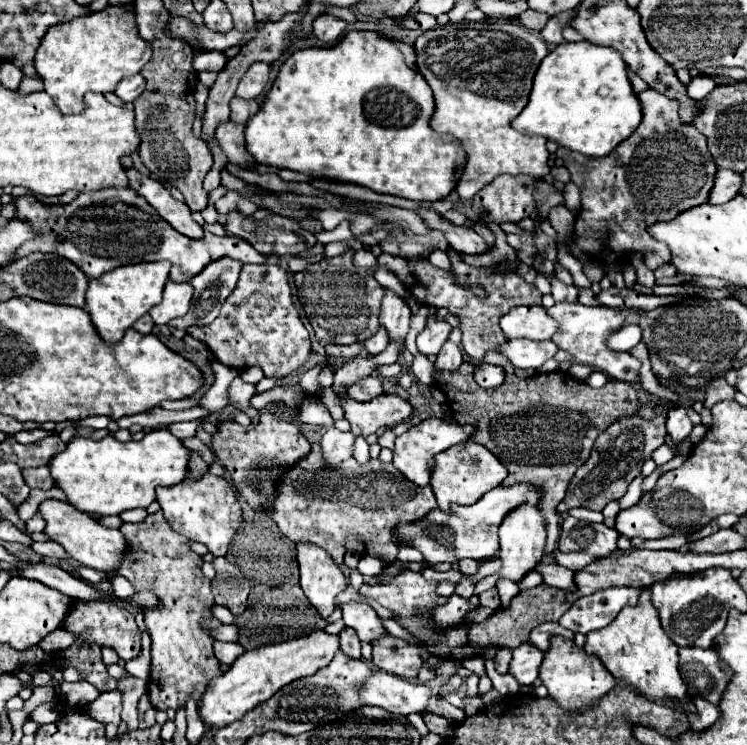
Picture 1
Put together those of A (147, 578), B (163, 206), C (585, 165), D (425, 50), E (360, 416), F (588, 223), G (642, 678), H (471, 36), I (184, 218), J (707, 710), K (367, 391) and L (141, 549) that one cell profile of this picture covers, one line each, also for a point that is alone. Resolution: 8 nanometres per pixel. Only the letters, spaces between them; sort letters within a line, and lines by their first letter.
A L
B I
C F
D H
E
G
J
K

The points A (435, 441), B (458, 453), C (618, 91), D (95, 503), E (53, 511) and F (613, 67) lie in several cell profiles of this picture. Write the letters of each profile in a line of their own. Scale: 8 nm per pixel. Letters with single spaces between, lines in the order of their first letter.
A
B
C F
D
E

